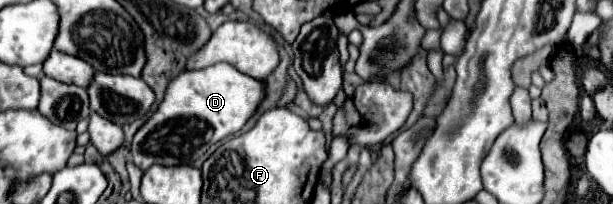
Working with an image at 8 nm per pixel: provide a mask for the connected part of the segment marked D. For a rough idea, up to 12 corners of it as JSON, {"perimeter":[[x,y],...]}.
{"perimeter":[[185,70],[131,144],[141,170],[193,164],[239,132],[265,82]]}

